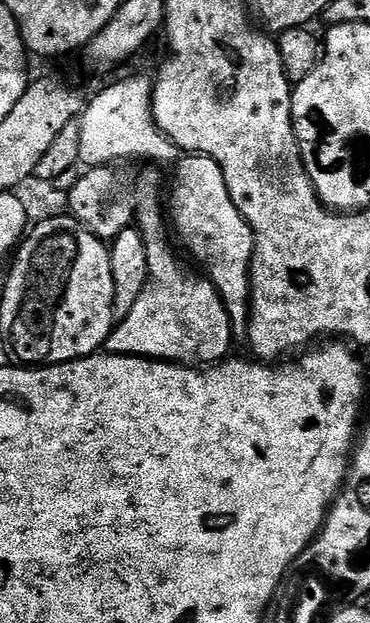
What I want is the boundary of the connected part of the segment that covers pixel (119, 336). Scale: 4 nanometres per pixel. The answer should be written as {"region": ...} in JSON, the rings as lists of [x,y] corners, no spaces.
{"region":[[[144,172],[140,176],[134,220],[146,246],[148,281],[130,314],[113,327],[106,348],[117,356],[147,356],[149,360],[167,360],[185,366],[219,364],[231,353],[228,351],[234,343],[232,319],[207,275],[187,268],[176,257],[168,241],[170,228],[165,213],[164,216],[160,213],[159,184],[160,176],[156,172]]]}

